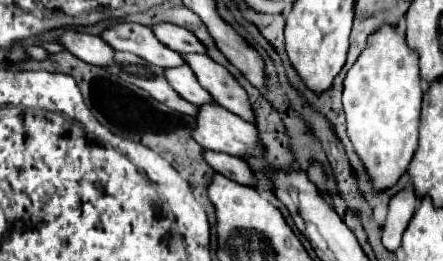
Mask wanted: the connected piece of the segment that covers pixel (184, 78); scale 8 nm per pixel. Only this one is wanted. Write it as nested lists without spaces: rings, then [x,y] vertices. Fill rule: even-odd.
[[[187,65],[165,69],[165,77],[183,99],[187,99],[195,105],[213,103],[213,97],[209,95],[209,91],[205,91],[205,87],[201,87],[201,83],[197,83],[197,75],[193,75],[193,71],[189,71]]]

